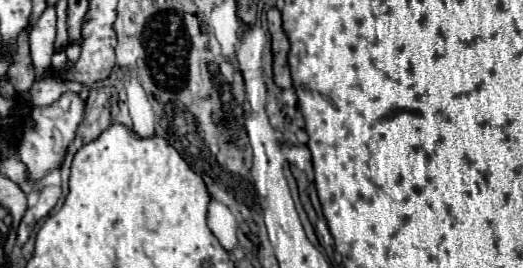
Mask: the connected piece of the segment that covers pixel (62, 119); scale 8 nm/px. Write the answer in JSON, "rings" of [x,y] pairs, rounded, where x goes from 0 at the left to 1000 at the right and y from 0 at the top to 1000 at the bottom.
{"rings":[[[136,340],[120,347],[105,384],[90,399],[59,399],[59,444],[67,451],[67,474],[63,489],[48,489],[40,511],[40,601],[52,616],[55,660],[78,668],[120,601],[132,534],[143,519],[143,489],[159,444],[159,422],[163,377],[151,362],[151,347]]]}

